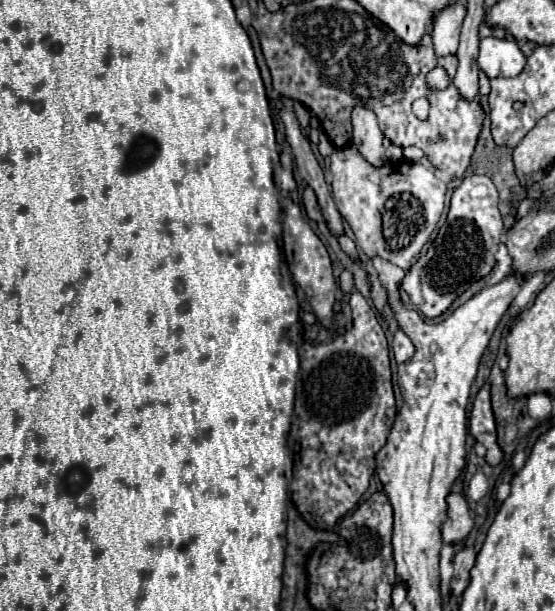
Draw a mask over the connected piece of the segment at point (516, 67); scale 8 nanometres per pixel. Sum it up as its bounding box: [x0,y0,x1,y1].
[477,37,527,79]

